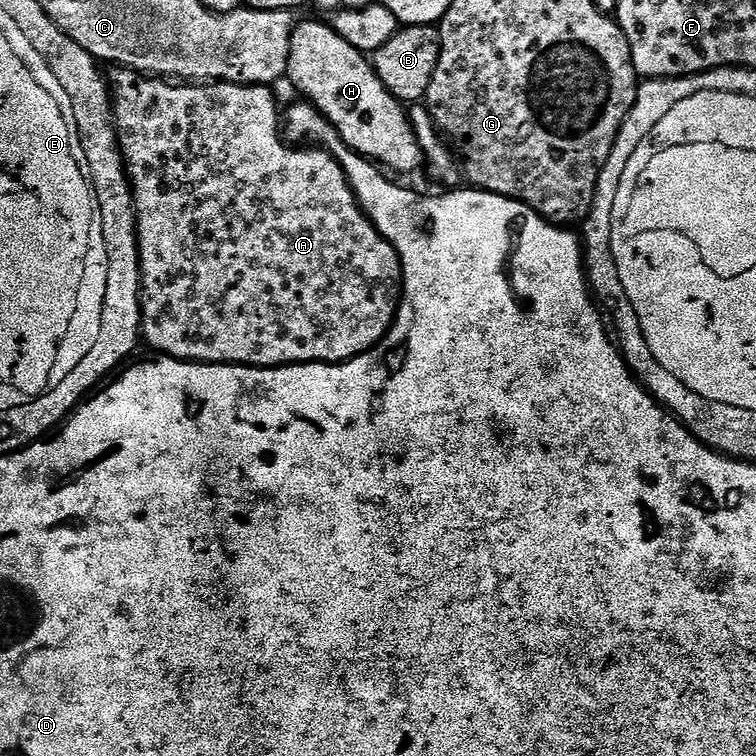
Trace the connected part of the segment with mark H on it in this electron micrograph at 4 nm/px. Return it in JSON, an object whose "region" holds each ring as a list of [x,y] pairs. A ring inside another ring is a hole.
{"region":[[[304,20],[300,25],[297,23],[293,27],[292,41],[288,47],[286,76],[292,79],[293,86],[301,92],[300,96],[337,128],[342,142],[349,150],[368,157],[385,169],[393,168],[396,172],[412,172],[422,164],[420,144],[416,140],[405,105],[395,100],[386,90],[386,86],[382,86],[371,59],[354,46],[350,46],[350,42],[339,36],[331,23],[319,24],[316,20]]]}

